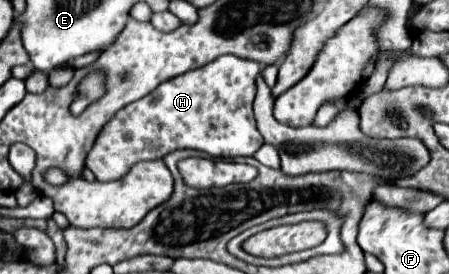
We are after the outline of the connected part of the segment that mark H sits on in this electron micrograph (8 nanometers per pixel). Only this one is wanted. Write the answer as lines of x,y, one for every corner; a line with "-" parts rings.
228,54
160,84
142,100
122,108
102,128
86,158
86,168
94,172
96,180
110,182
126,176
136,162
156,160
182,148
200,150
214,158
254,156
264,142
252,114
254,80
260,68
258,62

